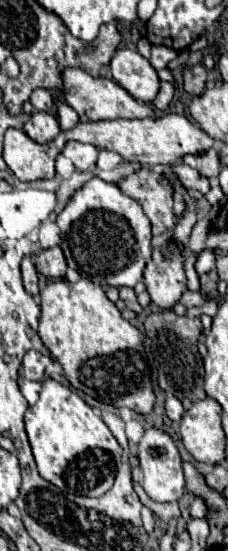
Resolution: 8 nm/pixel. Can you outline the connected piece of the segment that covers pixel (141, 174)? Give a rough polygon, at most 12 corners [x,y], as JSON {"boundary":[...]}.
{"boundary":[[136,171],[118,185],[136,199],[152,233],[176,221],[172,185],[150,171]]}

